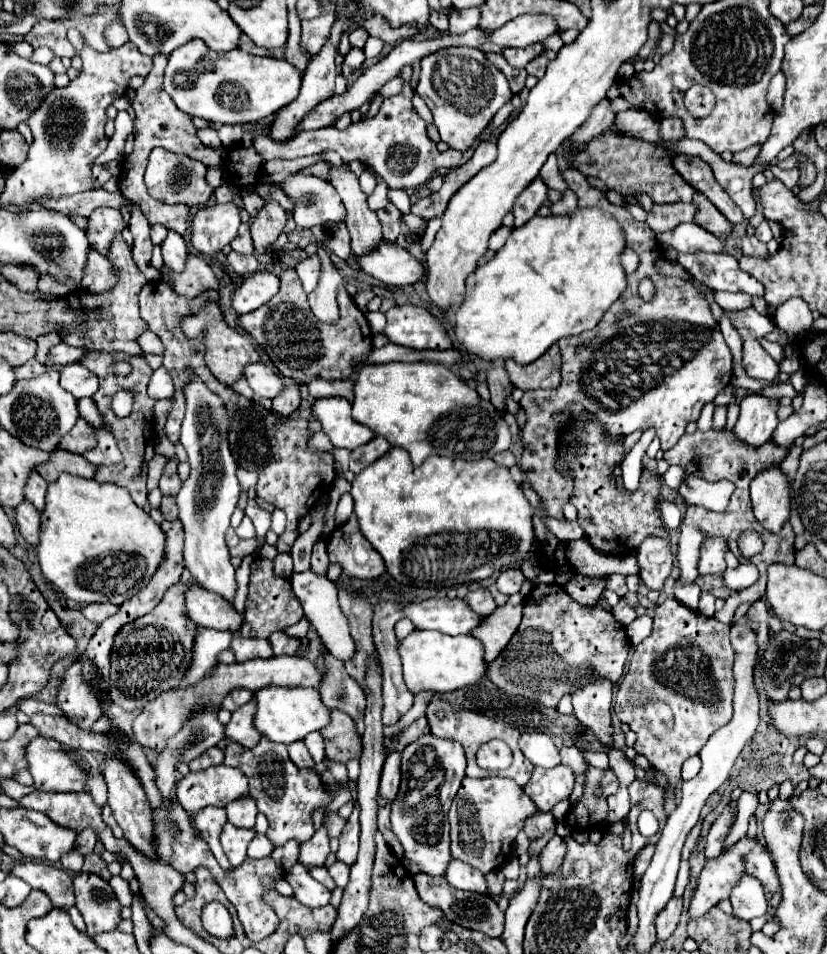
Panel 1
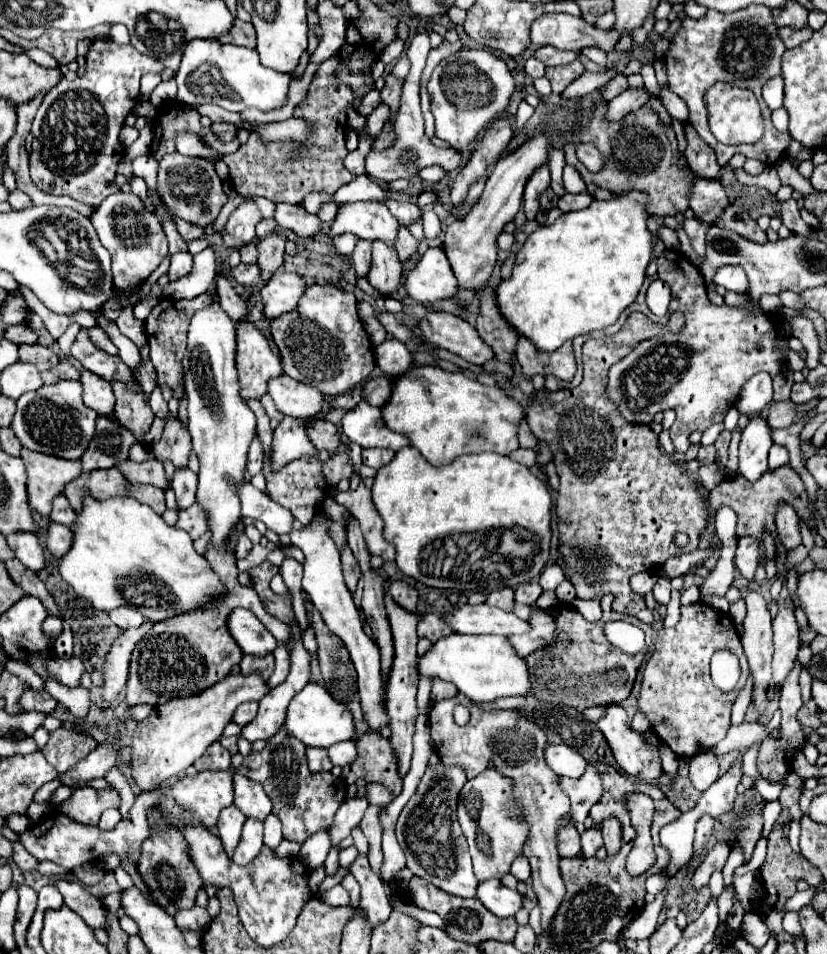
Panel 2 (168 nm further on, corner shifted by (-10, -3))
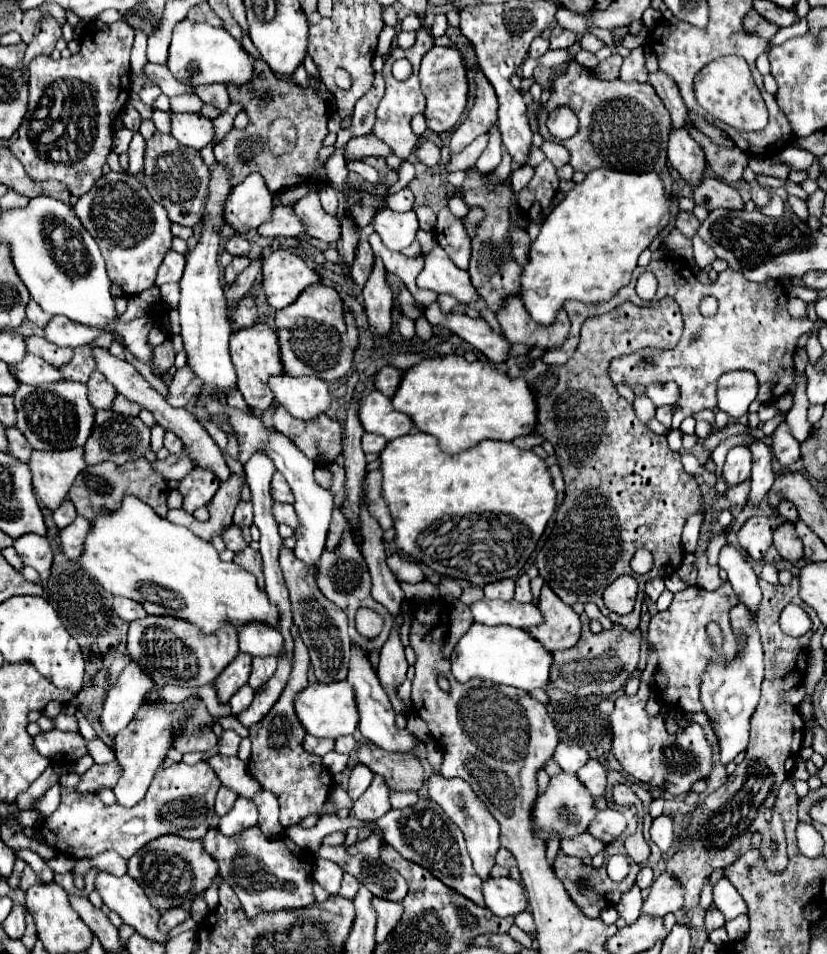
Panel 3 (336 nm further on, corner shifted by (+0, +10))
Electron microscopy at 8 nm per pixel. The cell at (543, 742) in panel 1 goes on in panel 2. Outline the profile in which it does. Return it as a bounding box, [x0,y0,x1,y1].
[545,745,587,777]

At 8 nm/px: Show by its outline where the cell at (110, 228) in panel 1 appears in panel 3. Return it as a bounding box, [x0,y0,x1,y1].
[75,172,171,298]

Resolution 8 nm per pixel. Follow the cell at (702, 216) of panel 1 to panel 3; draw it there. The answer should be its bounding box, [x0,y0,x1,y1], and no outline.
[669,128,705,186]

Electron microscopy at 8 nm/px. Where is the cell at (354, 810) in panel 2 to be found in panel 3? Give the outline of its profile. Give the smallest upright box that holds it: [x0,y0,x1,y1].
[347,764,375,800]

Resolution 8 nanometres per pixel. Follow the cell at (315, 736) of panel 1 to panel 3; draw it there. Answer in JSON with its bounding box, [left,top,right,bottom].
[335,736,357,754]

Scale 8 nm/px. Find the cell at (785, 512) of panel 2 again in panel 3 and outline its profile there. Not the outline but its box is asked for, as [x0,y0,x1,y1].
[773,522,803,564]

